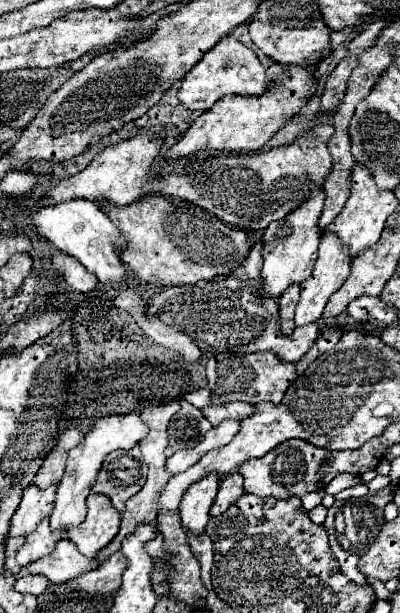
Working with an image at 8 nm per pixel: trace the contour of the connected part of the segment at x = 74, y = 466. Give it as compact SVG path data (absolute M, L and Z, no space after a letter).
M131 412L127 416L119 416L119 414L111 414L107 418L101 418L91 432L85 436L85 440L73 448L69 452L67 458L67 468L65 468L65 476L57 486L57 496L55 496L55 508L51 512L51 528L53 530L63 530L67 532L69 528L79 526L85 520L87 514L87 506L85 506L85 498L89 496L91 484L97 478L97 472L101 468L103 458L113 452L113 450L129 450L133 448L143 436L147 434L147 426L141 422L139 412Z

